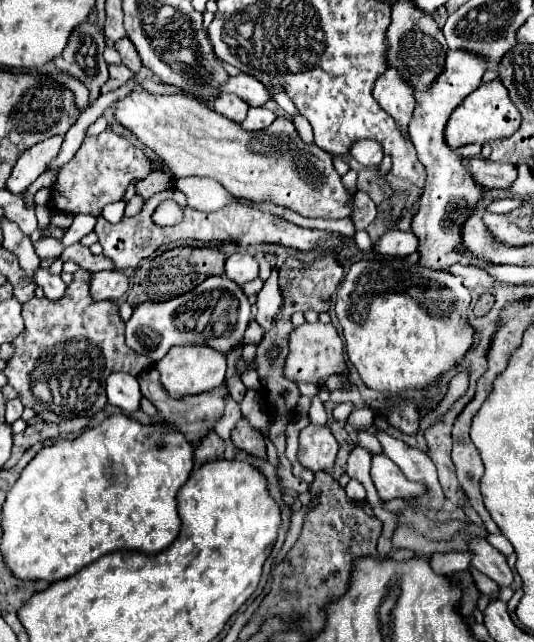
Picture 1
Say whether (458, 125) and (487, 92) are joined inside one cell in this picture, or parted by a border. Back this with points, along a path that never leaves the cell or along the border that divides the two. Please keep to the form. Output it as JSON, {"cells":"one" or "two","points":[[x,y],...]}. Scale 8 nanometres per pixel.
{"cells":"one","points":[[479,108]]}

